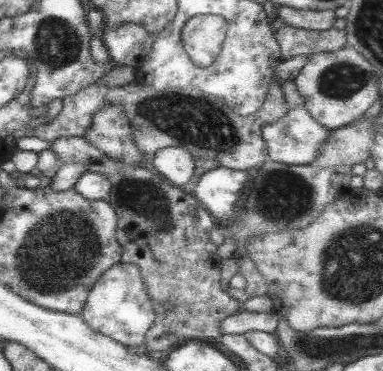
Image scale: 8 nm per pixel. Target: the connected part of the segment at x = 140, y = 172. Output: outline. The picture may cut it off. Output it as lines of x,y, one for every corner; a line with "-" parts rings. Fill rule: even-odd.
81,137
54,139
49,150
54,151
62,164
78,163
86,172
103,174
111,183
110,187
115,187
113,209
117,221
114,236
121,246
119,262
137,267
145,293
154,305
155,320
153,326
145,332
143,347
147,347
149,351
163,351
163,349
173,351
188,341
197,340
206,343
217,341
221,335
219,332
221,320
229,314
239,312
240,303
229,297
226,291
221,291
219,269
221,259
215,253
217,246
209,242
209,232
220,225
217,221
213,221
214,217
200,206
188,189
187,193
179,191
177,186
165,181
152,169
131,167
112,160

